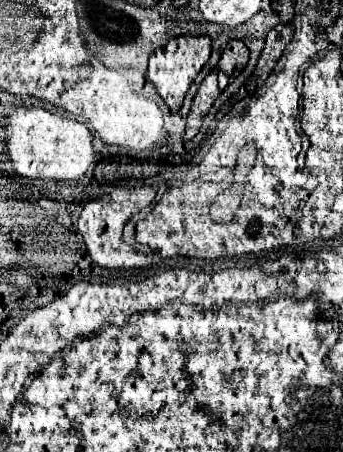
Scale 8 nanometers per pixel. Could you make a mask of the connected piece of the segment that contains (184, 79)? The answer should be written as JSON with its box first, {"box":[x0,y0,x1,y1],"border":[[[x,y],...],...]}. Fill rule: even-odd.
{"box":[149,36,211,112],"border":[[[177,36],[175,40],[167,42],[165,52],[155,50],[151,54],[151,58],[149,58],[149,80],[153,82],[153,86],[157,88],[159,96],[165,100],[165,104],[169,106],[171,112],[179,110],[185,92],[189,90],[195,76],[199,74],[199,70],[207,62],[209,54],[211,54],[211,38],[209,36]]]}

